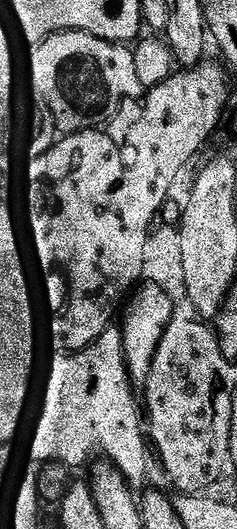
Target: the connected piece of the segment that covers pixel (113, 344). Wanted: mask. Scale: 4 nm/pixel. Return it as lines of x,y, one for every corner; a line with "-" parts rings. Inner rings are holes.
113,326
99,336
94,343
88,348
83,348
81,352
65,352
56,354
56,357
48,364
48,373
44,376
44,389
40,392
40,405
36,408
36,417
32,420
32,429
28,432
28,452
33,461
49,460
52,464
69,464
72,468
80,468
84,463
87,465
95,452
101,452
105,461
111,462
120,469
120,473
126,477
129,484
139,486
148,476
148,452
150,456
150,444
146,439
146,428
142,423
142,408
136,405
136,396
134,393
134,385
127,372
126,354
123,350
123,334
119,327

